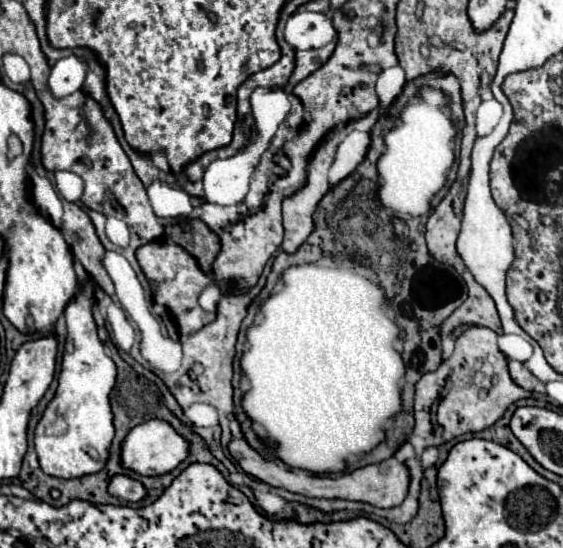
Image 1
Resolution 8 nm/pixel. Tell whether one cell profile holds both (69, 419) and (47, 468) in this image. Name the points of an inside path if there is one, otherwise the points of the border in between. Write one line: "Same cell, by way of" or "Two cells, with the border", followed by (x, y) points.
Same cell, by way of (72, 437)

